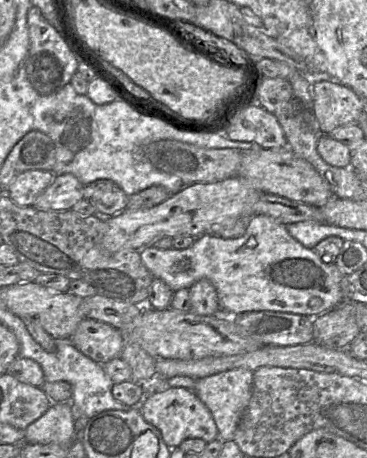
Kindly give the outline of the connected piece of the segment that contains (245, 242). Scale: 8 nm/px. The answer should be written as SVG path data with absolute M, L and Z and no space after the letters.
M254 215L247 221L243 236L224 239L212 234L195 238L194 243L182 250L162 250L146 246L140 251L144 266L154 278L162 280L175 292L189 289L201 279L209 280L216 288L220 315L238 315L257 311L289 312L314 318L344 301L340 282L344 276L335 263L324 263L313 249L295 240L287 231L286 225L264 215Z

